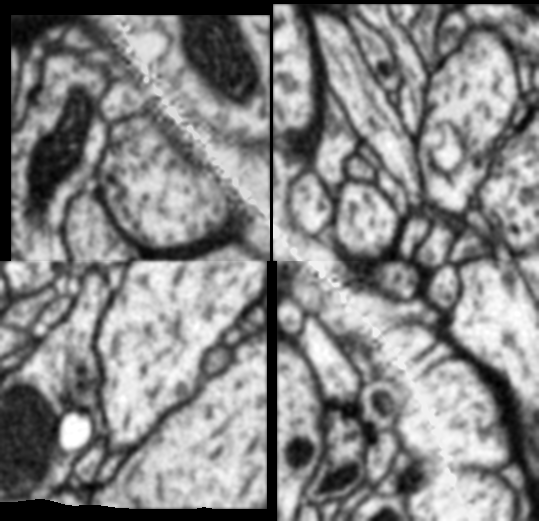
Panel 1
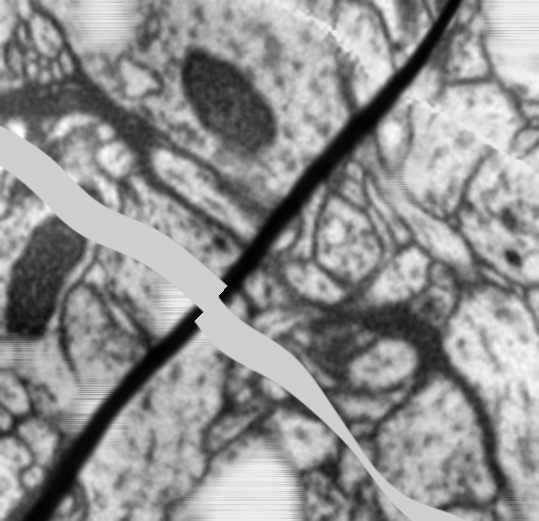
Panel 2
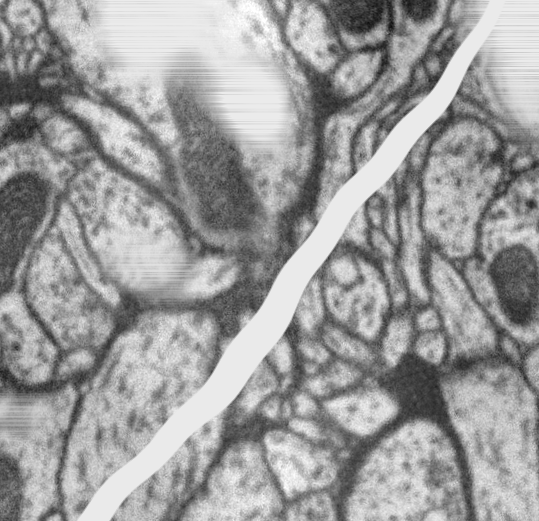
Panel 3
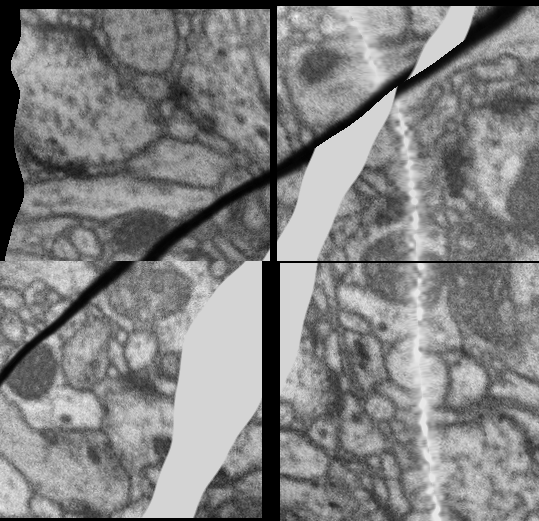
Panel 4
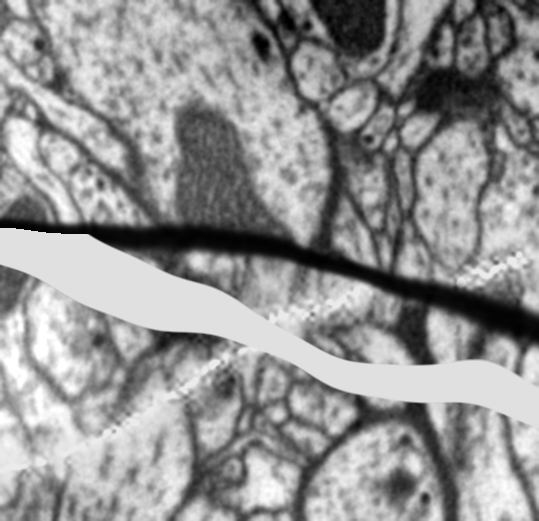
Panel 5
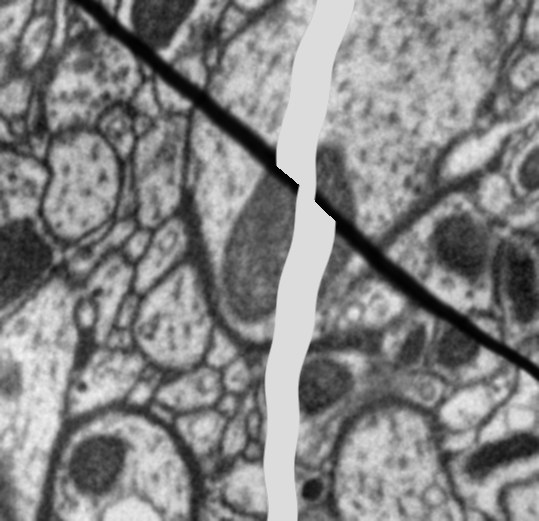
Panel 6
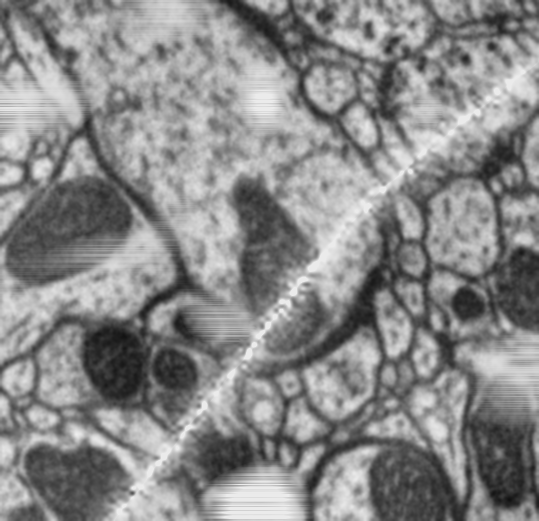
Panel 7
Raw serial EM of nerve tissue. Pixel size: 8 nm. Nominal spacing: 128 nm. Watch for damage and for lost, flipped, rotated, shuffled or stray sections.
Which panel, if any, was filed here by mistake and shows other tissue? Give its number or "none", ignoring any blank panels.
4

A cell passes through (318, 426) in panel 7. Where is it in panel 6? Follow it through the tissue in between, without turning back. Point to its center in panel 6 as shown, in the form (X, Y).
(200, 389)

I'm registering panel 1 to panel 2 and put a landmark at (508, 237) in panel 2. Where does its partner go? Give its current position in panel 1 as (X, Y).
(520, 225)

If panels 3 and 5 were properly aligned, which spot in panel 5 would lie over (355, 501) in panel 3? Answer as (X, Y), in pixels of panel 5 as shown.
(327, 507)

